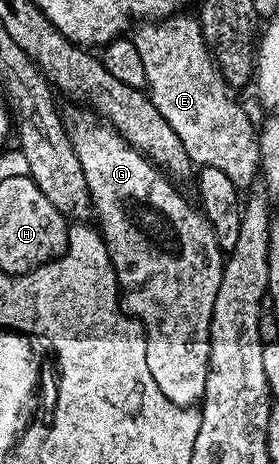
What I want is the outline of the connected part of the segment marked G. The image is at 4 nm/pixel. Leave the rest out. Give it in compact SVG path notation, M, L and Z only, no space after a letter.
M83 111L72 112L69 116L67 113L66 135L72 141L72 149L78 156L90 190L94 220L116 271L122 307L144 328L146 366L150 366L158 390L180 408L199 405L206 390L210 358L208 327L214 314L214 298L218 298L218 286L222 282L225 253L221 252L218 238L214 238L214 230L204 213L172 185L175 183L168 173L137 148L131 148L111 124L97 118L91 111Z

